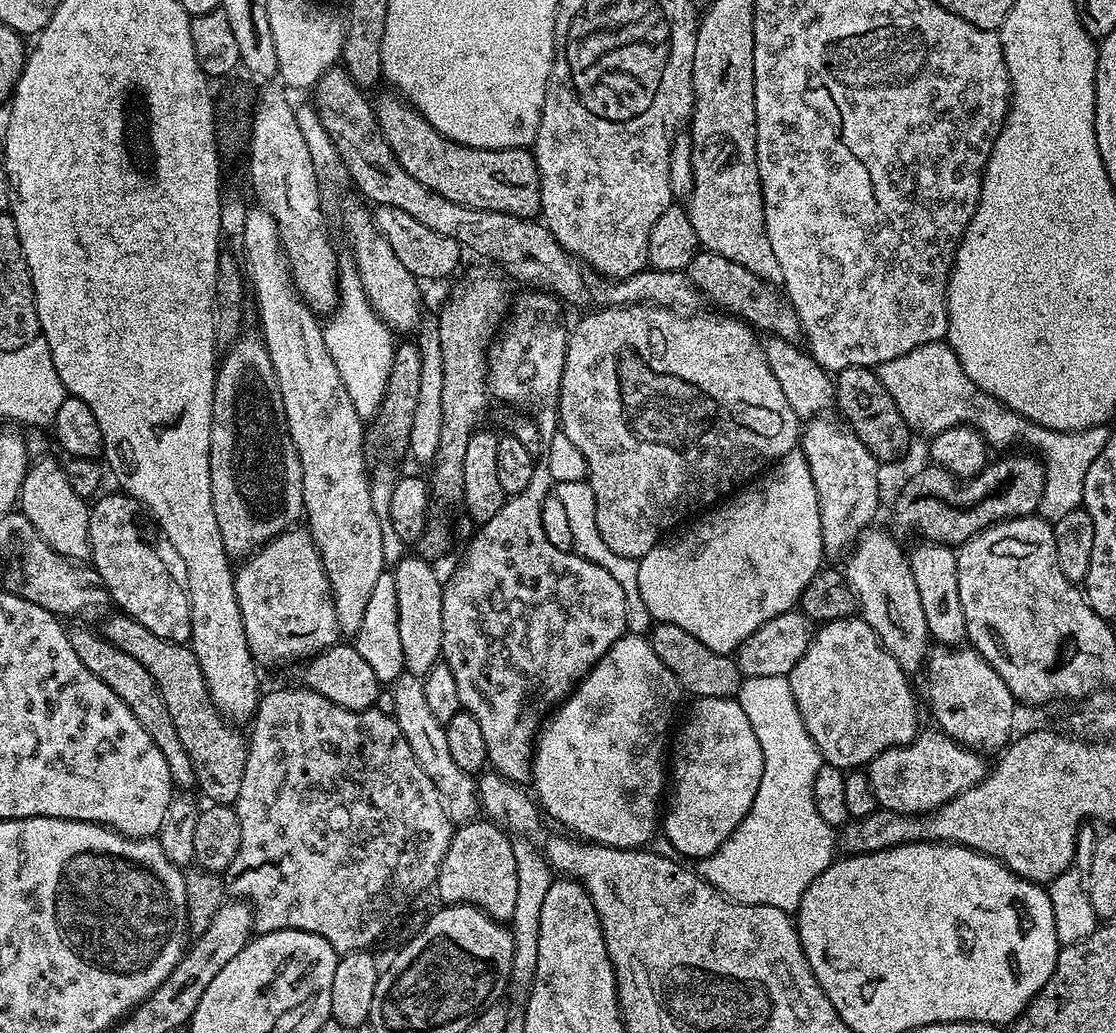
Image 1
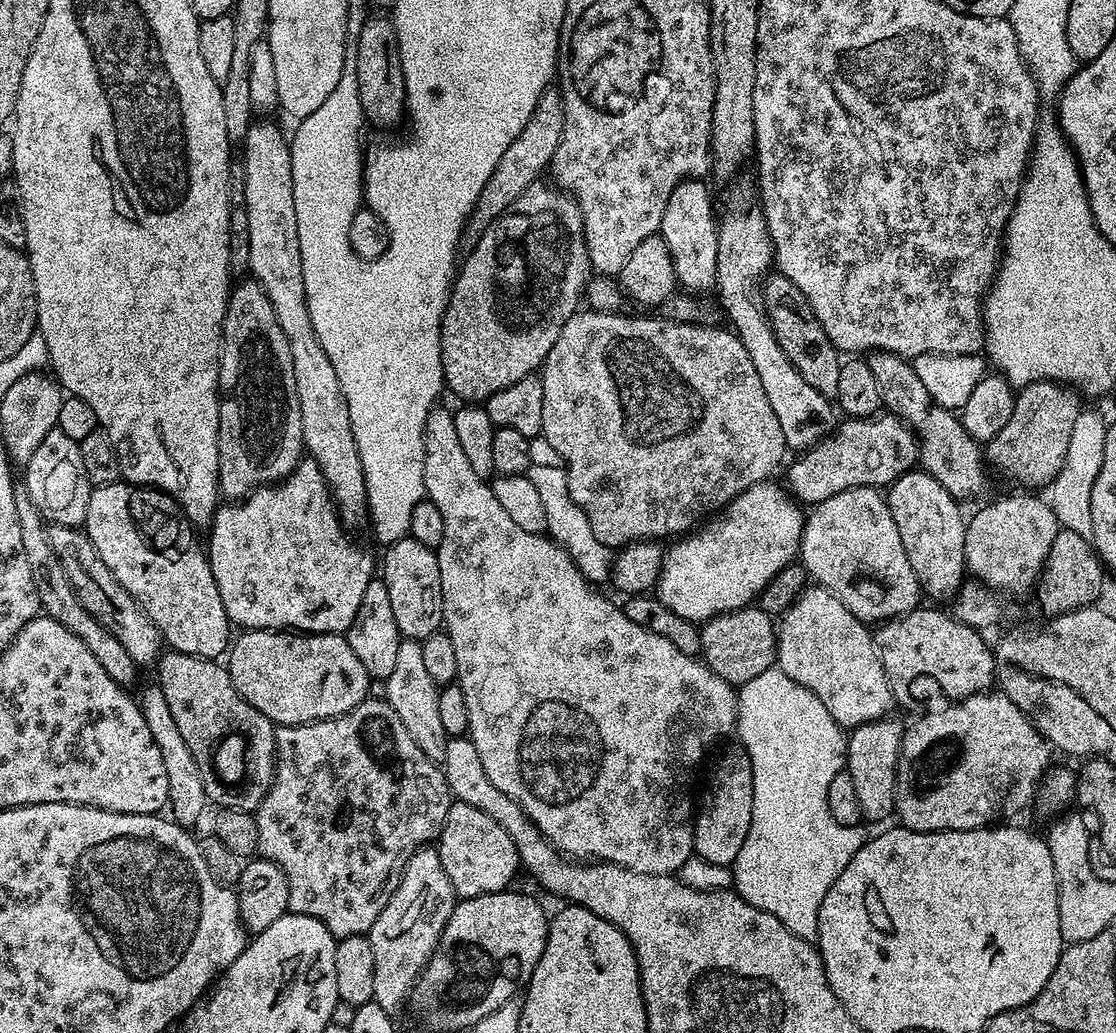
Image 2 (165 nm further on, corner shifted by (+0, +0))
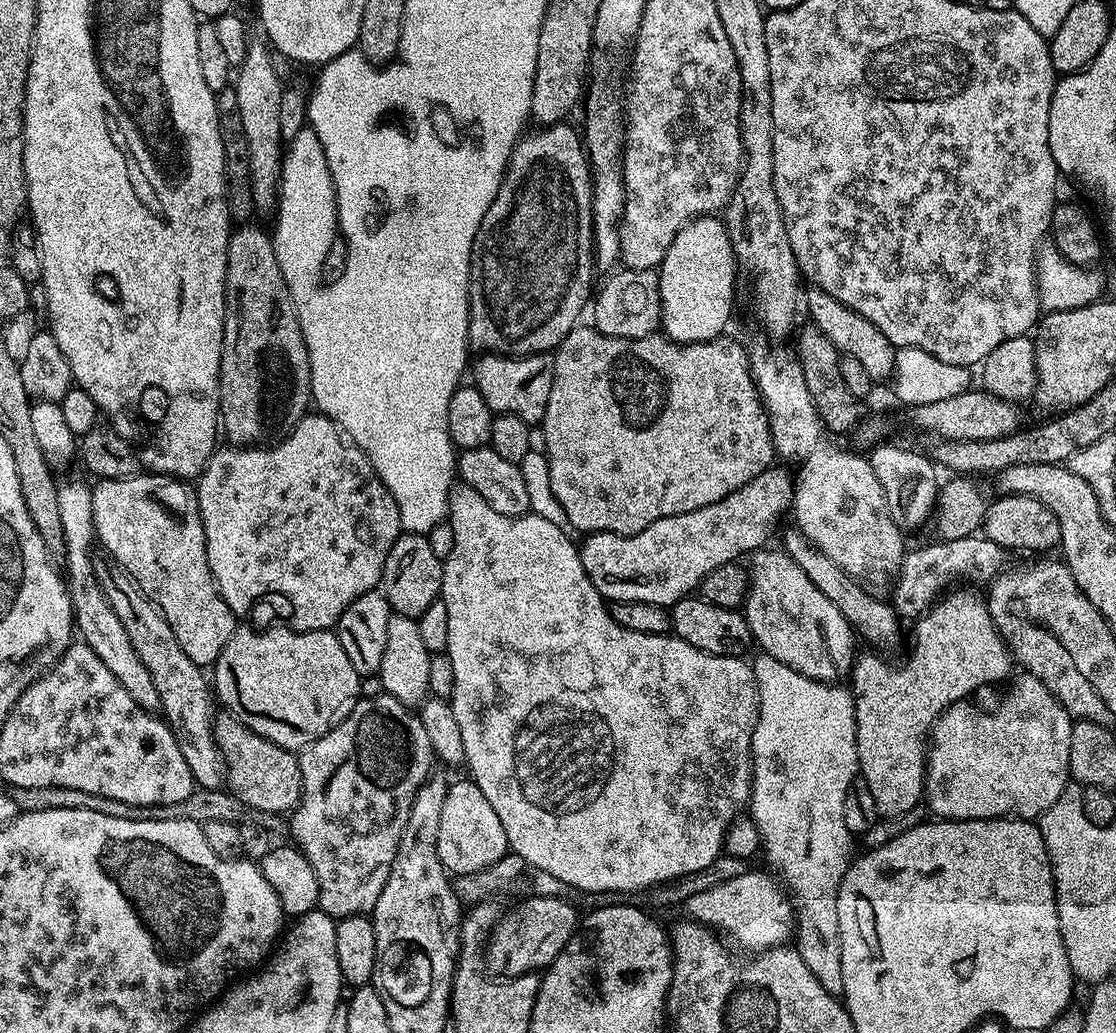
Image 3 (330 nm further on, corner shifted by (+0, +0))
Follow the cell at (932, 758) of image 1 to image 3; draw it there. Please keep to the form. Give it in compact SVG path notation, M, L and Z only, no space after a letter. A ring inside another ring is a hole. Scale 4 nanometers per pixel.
M1020 674L1014 680L1011 681L1012 689L997 706L996 716L992 712L979 712L972 702L961 702L950 705L932 725L926 745L922 800L933 817L941 820L994 820L1013 816L1035 821L1058 802L1058 794L1062 794L1069 784L1073 717L1039 678Z

